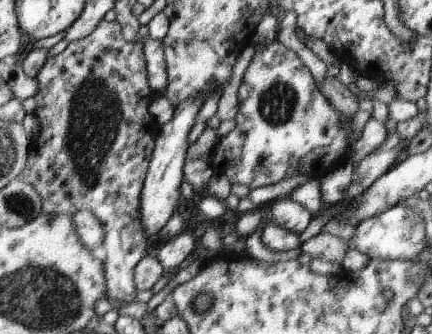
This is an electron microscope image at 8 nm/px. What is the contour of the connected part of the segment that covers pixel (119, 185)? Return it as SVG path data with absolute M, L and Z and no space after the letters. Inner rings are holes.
M101 20L97 27L83 39L71 41L65 49L45 60L36 75L37 93L34 114L39 131L28 144L24 170L17 179L33 186L41 197L41 214L65 214L87 210L103 226L104 287L106 297L118 302L120 308L133 302L136 290L133 267L146 254L145 231L139 217L142 183L151 157L154 137L159 126L147 112L153 92L146 80L143 39L125 41L121 25L116 20Z

